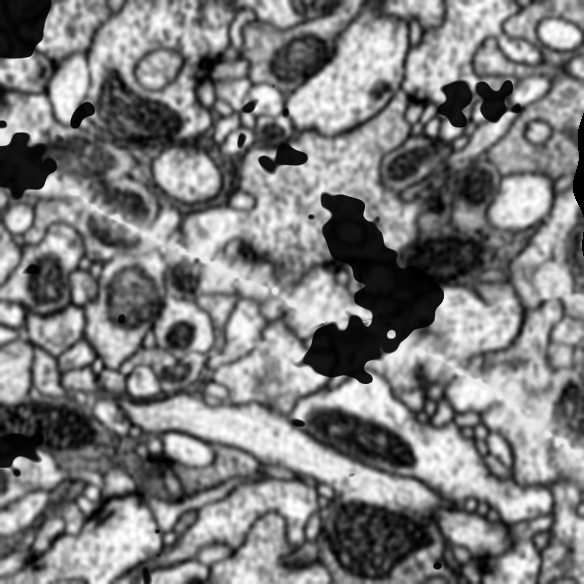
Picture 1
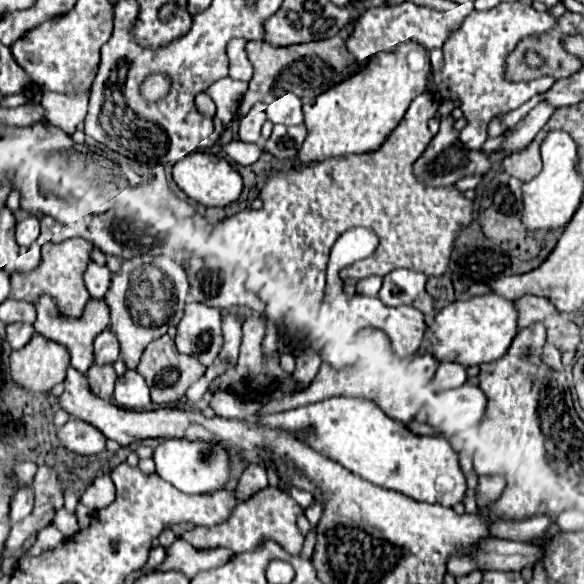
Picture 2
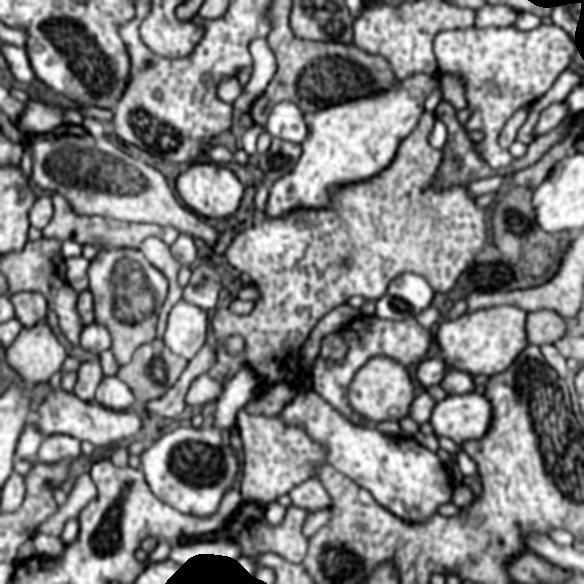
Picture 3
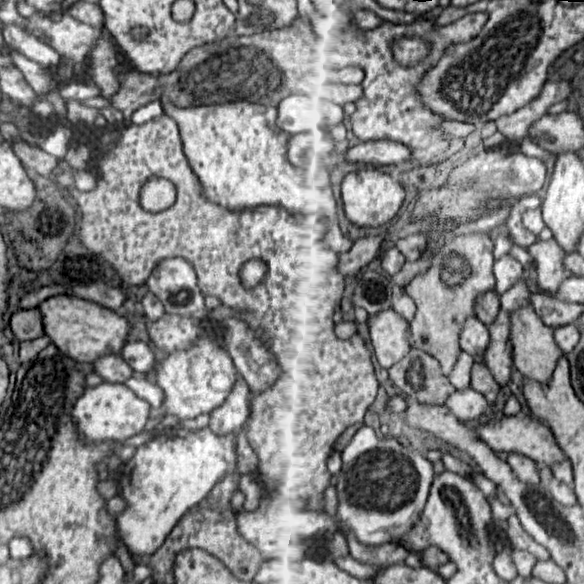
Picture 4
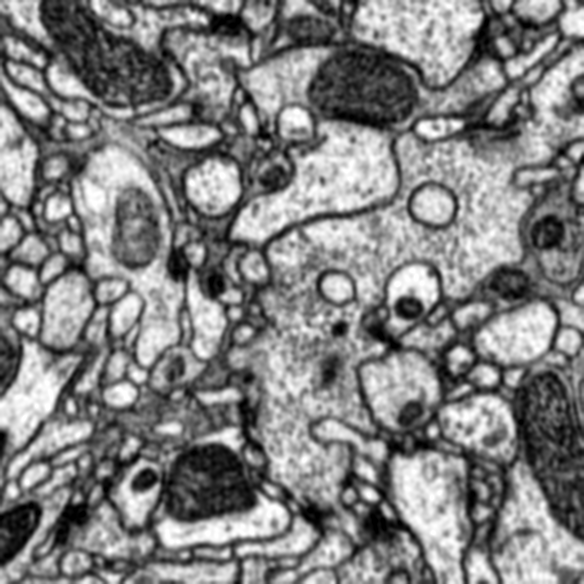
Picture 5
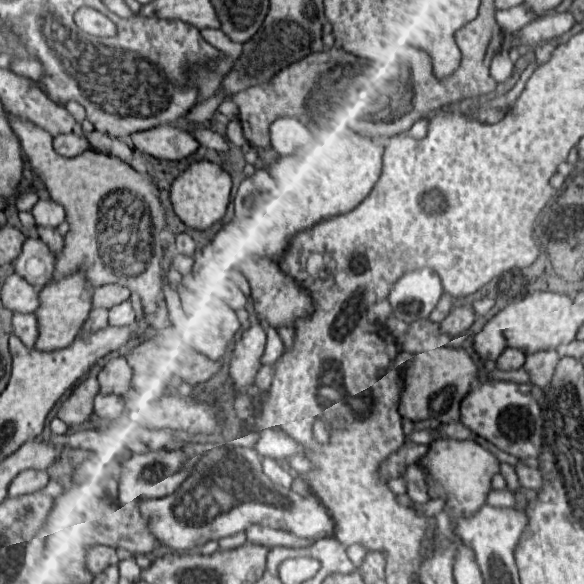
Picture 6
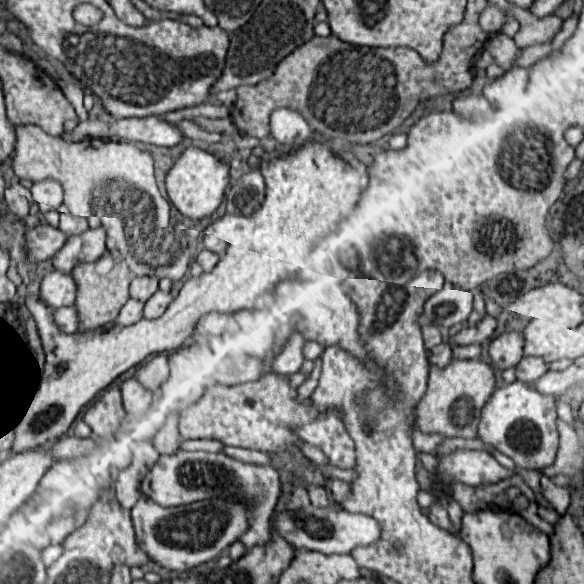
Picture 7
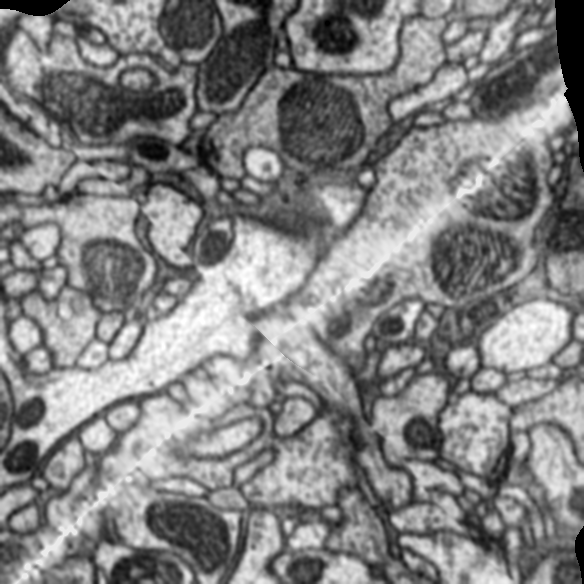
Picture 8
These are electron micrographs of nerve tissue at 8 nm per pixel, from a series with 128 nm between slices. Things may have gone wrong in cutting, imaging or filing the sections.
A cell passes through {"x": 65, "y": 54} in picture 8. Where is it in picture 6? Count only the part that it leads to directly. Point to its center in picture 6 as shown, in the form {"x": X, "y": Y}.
{"x": 140, "y": 79}

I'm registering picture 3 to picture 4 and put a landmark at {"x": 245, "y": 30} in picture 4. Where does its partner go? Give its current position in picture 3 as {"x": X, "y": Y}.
{"x": 339, "y": 40}

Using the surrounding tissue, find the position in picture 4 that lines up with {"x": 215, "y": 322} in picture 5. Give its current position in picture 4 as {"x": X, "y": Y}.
{"x": 367, "y": 332}

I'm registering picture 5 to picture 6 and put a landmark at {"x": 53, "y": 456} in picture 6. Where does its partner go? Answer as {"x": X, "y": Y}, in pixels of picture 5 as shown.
{"x": 68, "y": 444}

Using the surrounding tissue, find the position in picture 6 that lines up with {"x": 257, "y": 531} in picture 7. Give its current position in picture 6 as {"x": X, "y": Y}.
{"x": 250, "y": 520}

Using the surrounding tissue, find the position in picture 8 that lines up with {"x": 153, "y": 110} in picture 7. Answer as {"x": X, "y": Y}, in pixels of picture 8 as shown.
{"x": 117, "y": 147}

